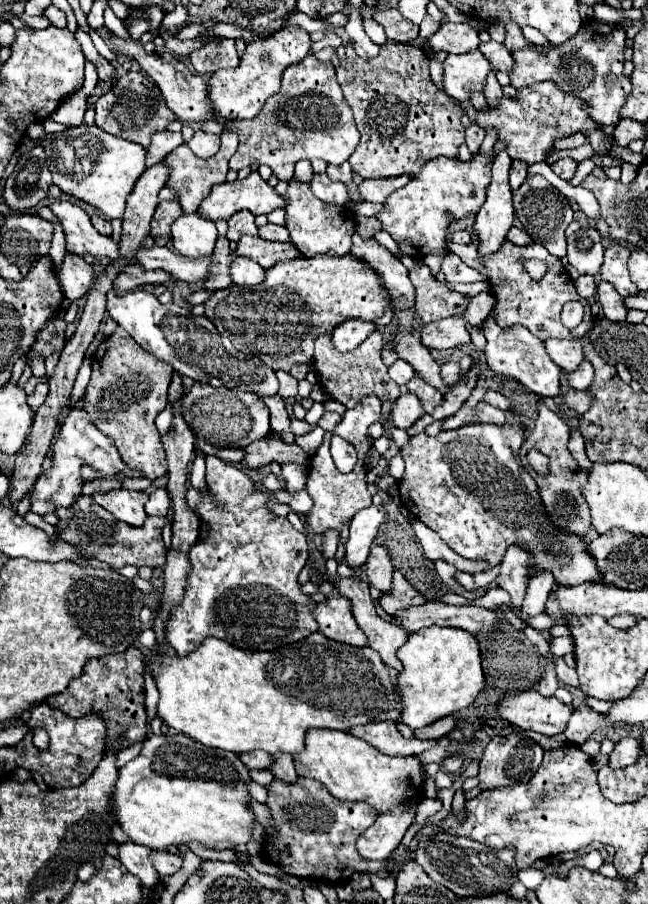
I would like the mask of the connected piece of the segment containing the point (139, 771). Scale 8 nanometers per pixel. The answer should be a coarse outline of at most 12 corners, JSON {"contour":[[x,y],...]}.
{"contour":[[146,738],[110,810],[150,850],[250,840],[248,768]]}

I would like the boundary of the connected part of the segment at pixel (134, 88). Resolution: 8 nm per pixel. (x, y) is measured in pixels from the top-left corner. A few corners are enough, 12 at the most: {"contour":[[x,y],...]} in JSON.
{"contour":[[126,72],[96,102],[96,126],[150,144],[176,116],[146,74]]}

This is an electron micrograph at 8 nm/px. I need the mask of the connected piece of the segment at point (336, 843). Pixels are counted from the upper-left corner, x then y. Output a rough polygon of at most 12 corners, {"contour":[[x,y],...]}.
{"contour":[[274,778],[276,834],[260,856],[326,884],[354,872],[386,878],[412,852],[382,862],[356,840],[378,812],[336,800],[318,780]]}

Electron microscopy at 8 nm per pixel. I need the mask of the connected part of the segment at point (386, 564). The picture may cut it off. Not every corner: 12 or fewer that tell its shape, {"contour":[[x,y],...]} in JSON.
{"contour":[[372,544],[366,566],[368,582],[390,590],[394,566],[386,548]]}

